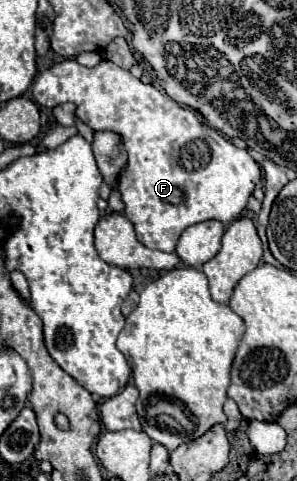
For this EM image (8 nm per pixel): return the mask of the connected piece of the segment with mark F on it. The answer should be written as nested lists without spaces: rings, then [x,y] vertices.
[[[75,58],[63,60],[49,70],[45,70],[33,82],[33,98],[37,104],[53,108],[63,102],[77,104],[77,116],[93,130],[111,130],[121,134],[123,146],[129,154],[129,166],[121,172],[117,190],[125,204],[125,216],[133,222],[137,240],[147,248],[157,248],[161,252],[173,252],[181,232],[187,226],[219,220],[221,224],[233,222],[247,206],[255,184],[261,180],[261,168],[251,158],[249,150],[235,146],[227,136],[213,130],[191,110],[179,106],[161,88],[153,84],[143,84],[133,78],[129,70],[119,68],[111,60],[101,60],[97,66],[81,66]]]

